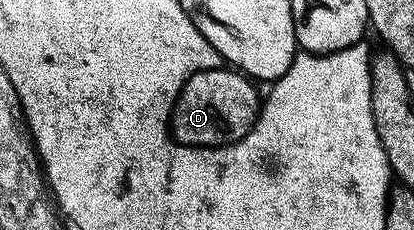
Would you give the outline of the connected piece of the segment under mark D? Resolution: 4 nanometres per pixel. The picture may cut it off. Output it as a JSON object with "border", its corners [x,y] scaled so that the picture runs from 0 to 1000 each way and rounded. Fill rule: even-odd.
{"border":[[[546,291],[461,326],[415,457],[418,609],[464,648],[534,648],[589,604],[628,474],[628,422],[623,439],[621,396],[601,365],[611,370],[582,313]]]}

